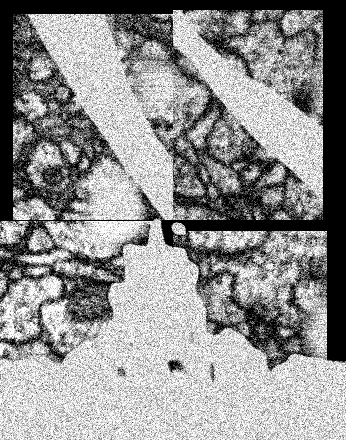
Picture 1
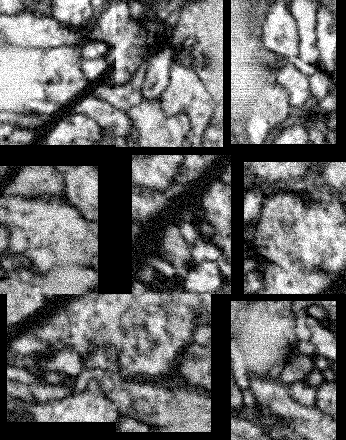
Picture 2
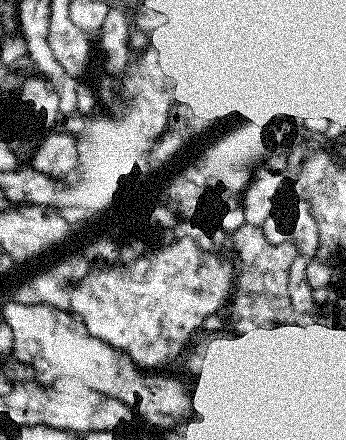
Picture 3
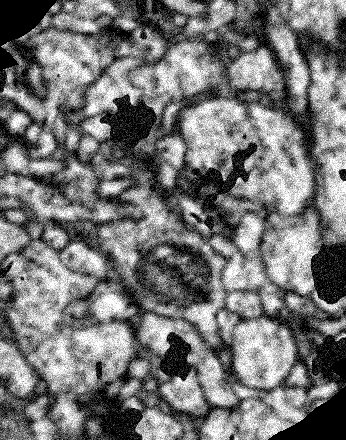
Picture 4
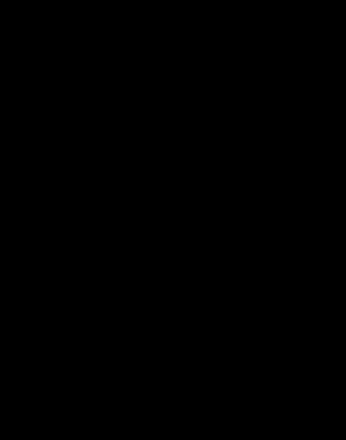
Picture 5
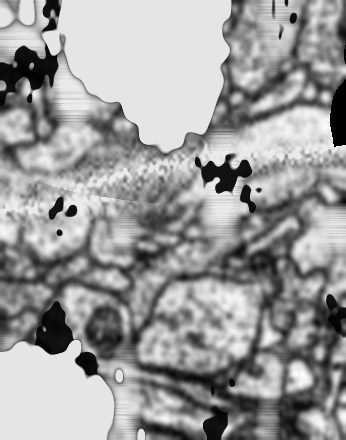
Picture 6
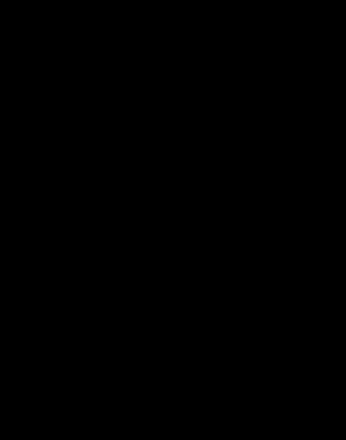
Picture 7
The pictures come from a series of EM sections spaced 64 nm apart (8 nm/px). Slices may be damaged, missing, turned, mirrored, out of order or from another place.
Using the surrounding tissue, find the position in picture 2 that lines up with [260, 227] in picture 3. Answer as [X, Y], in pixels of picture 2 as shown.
[154, 102]

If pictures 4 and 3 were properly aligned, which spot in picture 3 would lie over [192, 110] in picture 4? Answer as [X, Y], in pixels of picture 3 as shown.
[224, 275]

